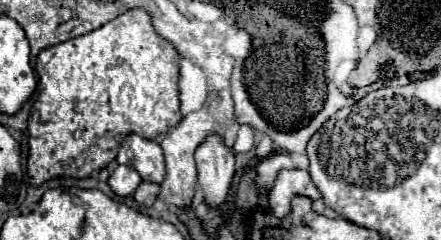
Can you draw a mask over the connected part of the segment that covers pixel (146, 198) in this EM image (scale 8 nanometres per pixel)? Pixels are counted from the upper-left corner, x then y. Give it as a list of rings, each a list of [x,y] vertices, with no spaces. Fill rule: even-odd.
[[[142,182],[138,186],[138,190],[134,192],[134,200],[138,204],[144,204],[144,206],[152,206],[156,196],[160,192],[160,184],[154,184],[154,182]]]

